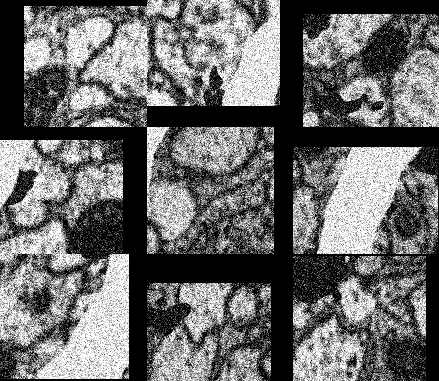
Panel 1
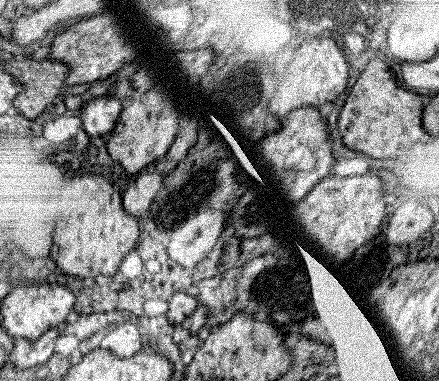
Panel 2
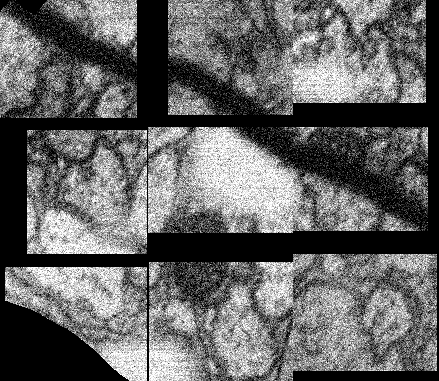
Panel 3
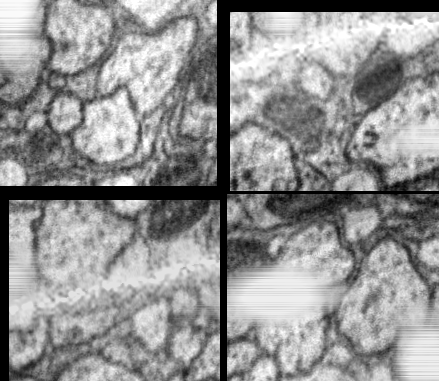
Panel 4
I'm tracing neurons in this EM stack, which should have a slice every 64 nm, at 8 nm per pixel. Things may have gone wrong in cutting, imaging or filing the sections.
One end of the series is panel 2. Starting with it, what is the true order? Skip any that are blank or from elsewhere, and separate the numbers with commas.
2, 3, 4, 1

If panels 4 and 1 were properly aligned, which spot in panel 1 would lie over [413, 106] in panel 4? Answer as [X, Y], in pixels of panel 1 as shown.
[349, 29]

